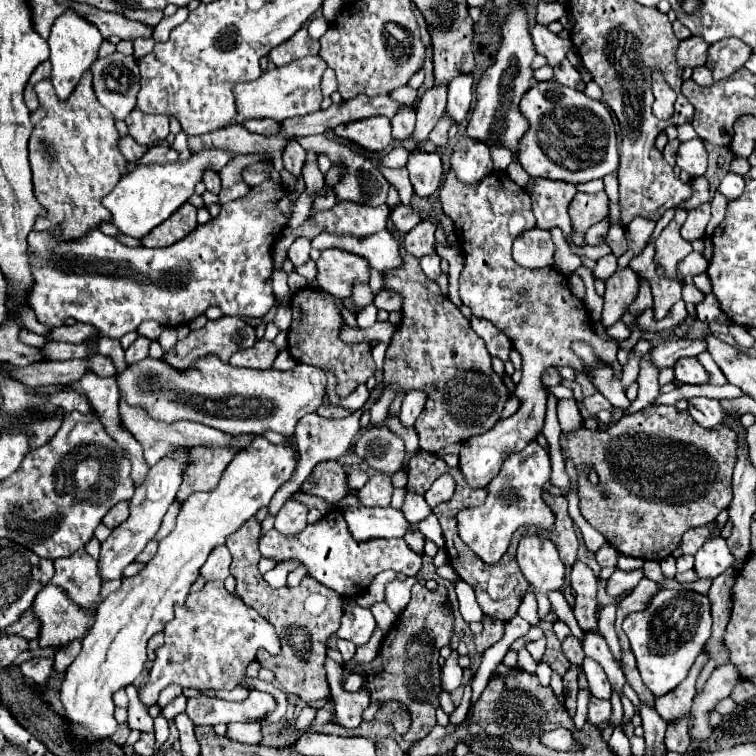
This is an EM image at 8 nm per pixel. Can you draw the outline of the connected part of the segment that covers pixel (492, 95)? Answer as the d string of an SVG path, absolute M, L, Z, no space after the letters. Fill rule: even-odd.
M516 7L512 15L508 15L506 23L502 25L502 47L494 57L494 65L486 69L482 79L476 85L476 107L472 111L470 123L466 127L466 135L480 141L490 141L494 145L502 143L512 153L520 137L528 131L528 121L520 113L520 99L532 87L532 69L530 63L534 59L534 43L528 33L528 17L522 7Z

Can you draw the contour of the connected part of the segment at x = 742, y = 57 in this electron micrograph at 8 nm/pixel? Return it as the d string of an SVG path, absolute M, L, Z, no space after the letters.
M724 39L710 47L706 67L712 71L714 81L722 81L742 69L750 55L752 49L746 43L740 43L738 39Z

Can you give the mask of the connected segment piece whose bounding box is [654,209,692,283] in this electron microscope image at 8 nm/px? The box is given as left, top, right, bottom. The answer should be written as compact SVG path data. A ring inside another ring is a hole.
M678 209L676 217L668 223L668 227L654 241L654 247L656 247L654 265L664 269L666 279L674 279L678 283L682 283L682 277L678 275L678 263L692 251L692 245L680 237L680 227L686 221L686 215L688 211Z

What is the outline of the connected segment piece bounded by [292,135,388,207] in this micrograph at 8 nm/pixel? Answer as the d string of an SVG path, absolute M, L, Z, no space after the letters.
M312 135L312 137L292 137L294 141L298 141L304 151L312 151L316 155L326 155L332 165L342 165L346 169L346 173L340 177L340 181L334 185L334 195L336 195L336 203L340 201L352 201L352 203L366 203L370 207L380 207L386 203L386 193L388 193L388 181L382 177L382 173L378 171L378 167L362 153L362 151L354 151L344 143L332 141L326 135Z

